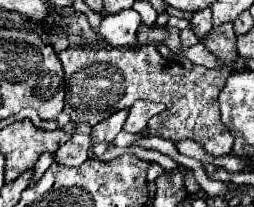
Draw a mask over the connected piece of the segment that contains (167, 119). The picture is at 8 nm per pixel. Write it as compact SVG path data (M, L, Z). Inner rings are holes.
M222 23L220 27L214 27L210 35L202 39L202 43L212 55L218 57L222 67L206 69L200 65L192 65L192 69L186 69L184 65L178 65L178 61L162 57L154 45L138 47L132 51L124 47L112 47L112 49L68 47L58 55L66 73L64 113L74 123L96 125L114 113L114 107L110 107L112 111L108 111L108 105L124 105L124 107L116 107L118 111L118 109L126 109L130 103L138 99L166 103L168 109L148 121L147 134L125 132L113 140L114 144L117 147L128 147L136 141L152 136L172 139L174 143L180 143L184 139L194 139L206 149L210 157L228 155L232 151L234 137L220 119L218 93L226 83L226 75L230 75L232 71L232 63L238 59L236 33L232 29L232 23ZM88 59L92 59L92 73L88 69Z

